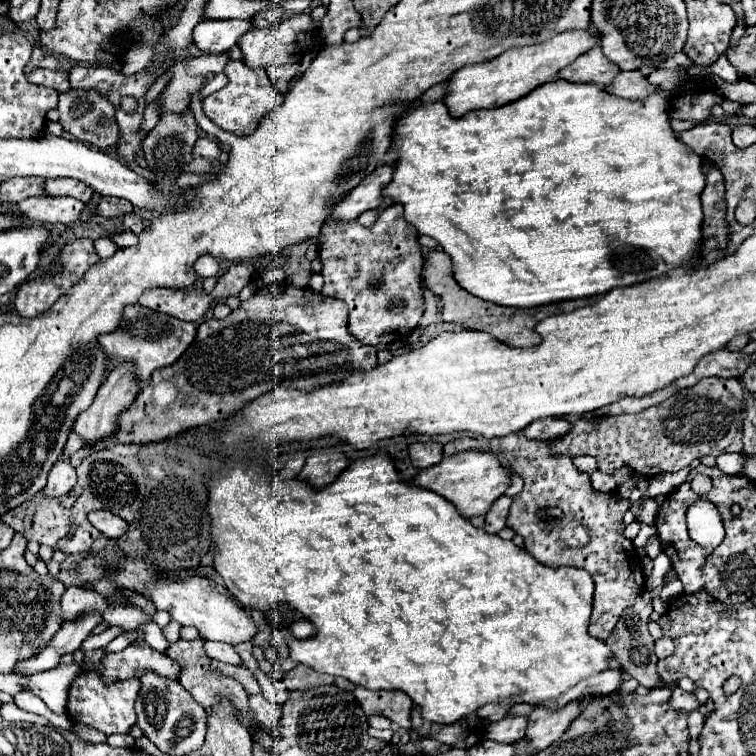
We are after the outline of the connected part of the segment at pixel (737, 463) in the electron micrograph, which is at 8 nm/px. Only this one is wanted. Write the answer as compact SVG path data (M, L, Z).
M724 453L716 459L716 465L724 471L724 473L730 473L730 475L738 475L742 471L742 465L744 465L744 455L742 453Z

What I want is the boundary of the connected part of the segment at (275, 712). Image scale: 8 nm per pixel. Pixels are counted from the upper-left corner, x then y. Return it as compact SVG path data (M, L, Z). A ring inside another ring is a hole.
M252 695L248 699L248 705L250 705L250 709L252 709L252 713L254 713L254 717L262 729L274 729L280 725L282 711L276 705L268 703L264 699L264 695Z

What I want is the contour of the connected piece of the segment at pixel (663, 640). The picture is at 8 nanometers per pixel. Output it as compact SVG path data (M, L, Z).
M660 637L658 641L656 641L656 655L660 657L660 659L666 659L668 655L672 655L674 653L674 643L672 643L672 639L670 637Z

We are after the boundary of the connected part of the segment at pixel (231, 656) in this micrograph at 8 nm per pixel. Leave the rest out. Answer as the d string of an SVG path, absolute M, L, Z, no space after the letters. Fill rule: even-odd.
M206 641L206 653L208 657L216 659L216 661L222 661L222 663L230 663L230 665L240 665L242 659L240 655L234 651L232 645L226 645L226 643L218 643L218 641Z

